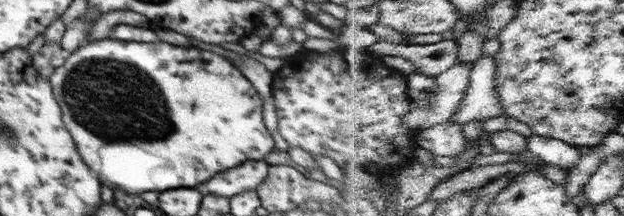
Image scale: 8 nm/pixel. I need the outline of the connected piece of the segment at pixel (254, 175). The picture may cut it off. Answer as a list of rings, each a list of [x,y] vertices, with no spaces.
[[[264,160],[246,161],[207,180],[207,189],[219,197],[232,198],[249,189],[257,189],[268,175],[269,164]]]

